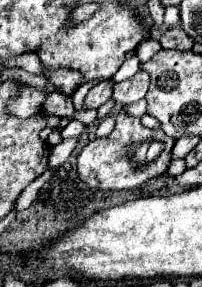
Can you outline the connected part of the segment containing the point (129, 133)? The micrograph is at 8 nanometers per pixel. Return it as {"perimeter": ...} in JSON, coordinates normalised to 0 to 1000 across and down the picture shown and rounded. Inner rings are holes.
{"perimeter":[[[604,387],[604,394],[574,401],[574,443],[564,443],[564,456],[535,477],[465,484],[455,498],[436,498],[406,519],[406,533],[386,540],[386,610],[396,610],[396,624],[426,645],[475,652],[475,659],[663,659],[663,652],[693,652],[703,638],[723,638],[733,624],[782,617],[782,610],[802,610],[822,596],[822,582],[842,568],[851,505],[861,505],[861,484],[851,477],[832,477],[792,449],[782,456],[723,449],[693,429],[693,415],[644,408],[644,401],[624,401]],[[772,484],[812,498],[812,526],[792,533],[792,547],[772,547],[782,568],[772,561],[752,561],[752,568],[683,568],[663,554],[673,512],[703,491],[772,491]]]}

